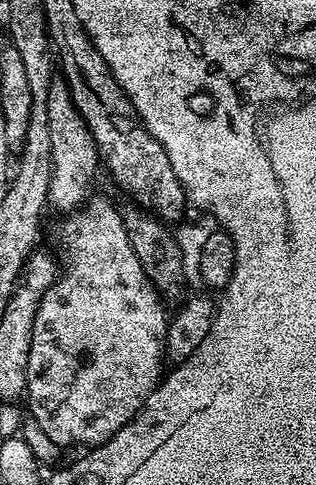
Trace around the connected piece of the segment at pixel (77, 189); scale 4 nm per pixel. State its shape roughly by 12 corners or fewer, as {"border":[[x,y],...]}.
{"border":[[64,76],[47,91],[48,202],[75,211],[99,154]]}

